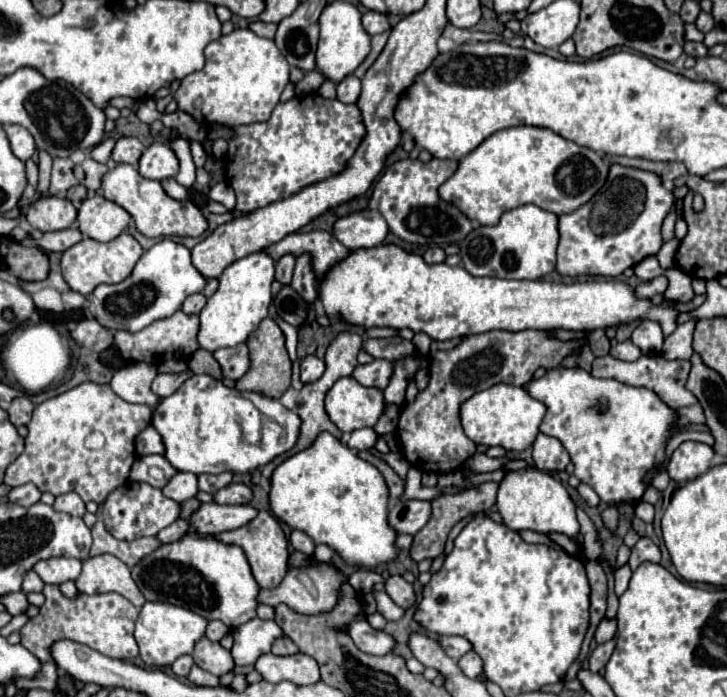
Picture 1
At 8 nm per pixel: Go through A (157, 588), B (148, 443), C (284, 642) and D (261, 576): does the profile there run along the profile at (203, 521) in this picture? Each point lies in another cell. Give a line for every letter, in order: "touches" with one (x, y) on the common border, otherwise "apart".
A: touches (203, 532)
B: apart
C: apart
D: touches (239, 526)

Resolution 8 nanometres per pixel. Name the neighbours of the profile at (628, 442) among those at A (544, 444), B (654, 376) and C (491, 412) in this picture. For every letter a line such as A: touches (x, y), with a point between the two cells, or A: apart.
A: touches (559, 441)
B: touches (644, 388)
C: touches (540, 402)

